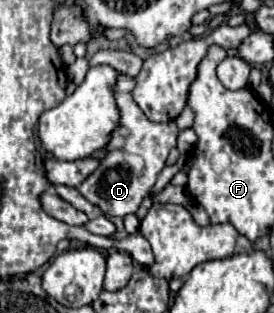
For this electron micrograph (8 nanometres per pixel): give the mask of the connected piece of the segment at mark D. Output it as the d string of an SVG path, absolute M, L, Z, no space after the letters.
M120 76L116 86L116 100L120 106L120 126L116 134L112 134L112 142L108 144L108 154L102 158L100 166L78 186L80 194L94 206L98 206L106 216L134 214L148 190L156 184L158 174L166 166L170 150L176 146L178 128L176 122L148 122L144 112L130 98L134 80L130 76Z

